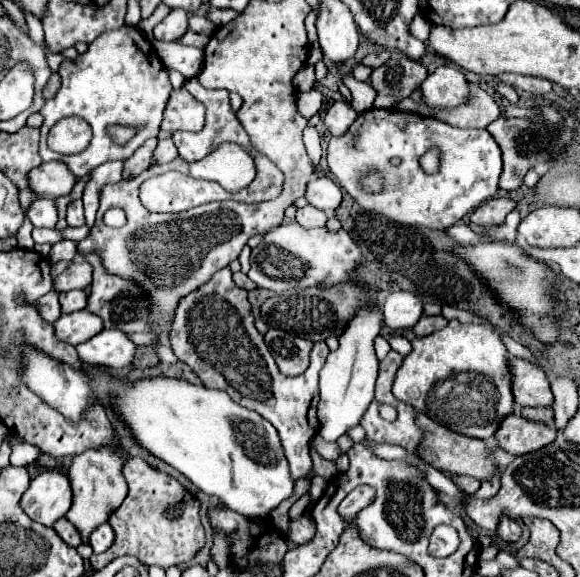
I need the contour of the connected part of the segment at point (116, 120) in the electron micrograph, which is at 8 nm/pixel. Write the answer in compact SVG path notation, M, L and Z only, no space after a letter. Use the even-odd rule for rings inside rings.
M126 24L114 30L106 30L88 46L86 54L60 66L58 74L62 78L62 86L58 94L52 100L46 100L44 108L40 110L40 114L44 116L44 124L40 128L40 156L44 162L60 160L70 166L76 178L80 178L108 160L126 160L148 138L158 136L162 112L172 86L162 60L138 32L140 30L136 26ZM70 116L78 116L90 124L92 140L82 154L62 156L48 148L46 138L50 128L58 120ZM108 126L134 126L136 134L126 144L116 144L108 134Z

